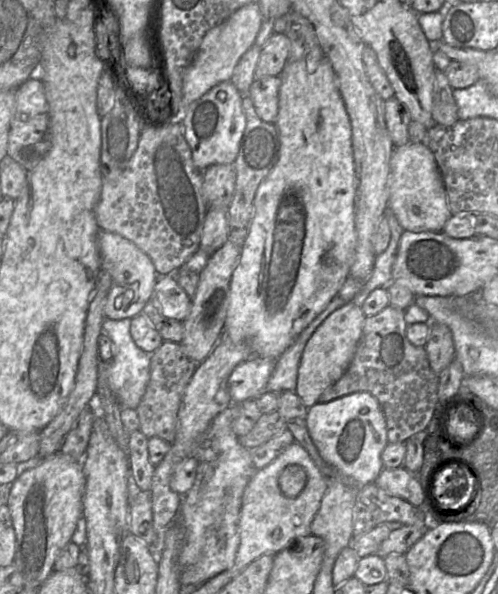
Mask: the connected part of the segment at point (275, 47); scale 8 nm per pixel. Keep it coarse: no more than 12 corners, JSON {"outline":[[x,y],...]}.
{"outline":[[273,33],[261,49],[255,79],[279,77],[290,41]]}

